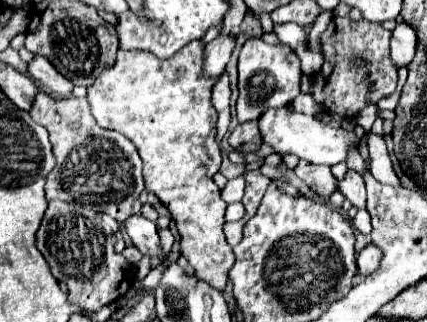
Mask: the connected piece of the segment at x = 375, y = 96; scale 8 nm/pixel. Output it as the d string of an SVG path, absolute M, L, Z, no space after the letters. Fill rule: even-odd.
M334 18L328 30L322 34L322 54L324 66L314 76L312 96L318 100L326 112L336 112L350 120L366 106L366 100L378 102L396 88L396 66L390 60L390 32L382 24L368 20L354 22L350 18Z

